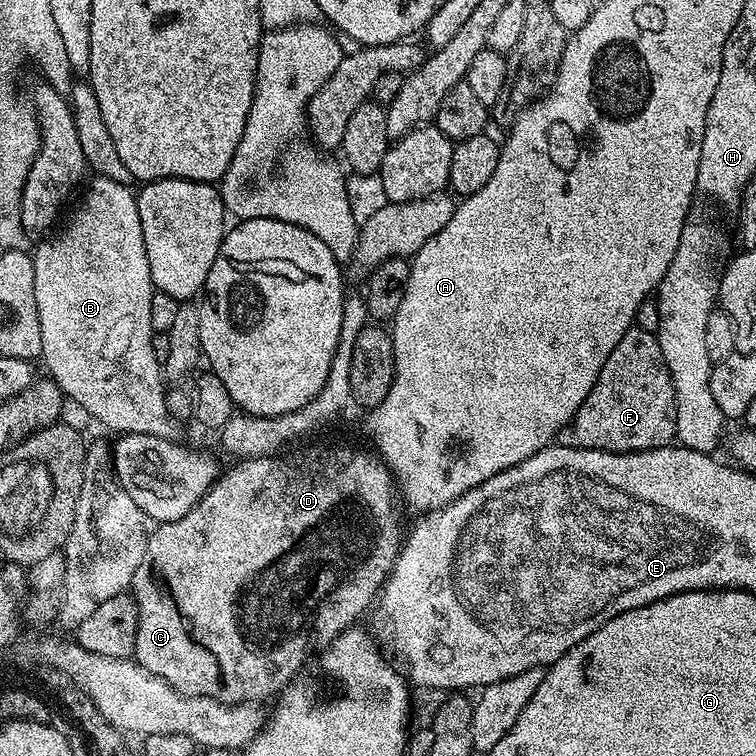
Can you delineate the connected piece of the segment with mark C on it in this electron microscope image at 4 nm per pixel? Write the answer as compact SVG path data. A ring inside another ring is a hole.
M150 550L144 551L146 562L138 566L138 576L133 576L130 595L136 601L138 626L136 627L136 646L134 660L152 674L161 676L176 692L183 688L216 688L216 668L212 658L204 652L206 646L182 626L168 590L172 590L170 580L154 562Z

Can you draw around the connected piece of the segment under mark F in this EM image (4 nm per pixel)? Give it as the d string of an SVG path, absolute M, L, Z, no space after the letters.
M633 326L629 328L626 334L622 334L622 342L618 342L618 346L614 346L614 350L610 350L610 358L606 358L606 362L602 366L602 370L598 374L598 378L594 382L590 394L586 394L582 406L578 406L578 410L572 415L571 422L560 429L558 444L561 448L589 448L590 450L598 450L599 452L645 452L651 448L669 447L676 440L677 422L676 395L674 394L674 386L672 385L672 376L668 372L660 344L656 340L656 334L655 332L647 332Z

